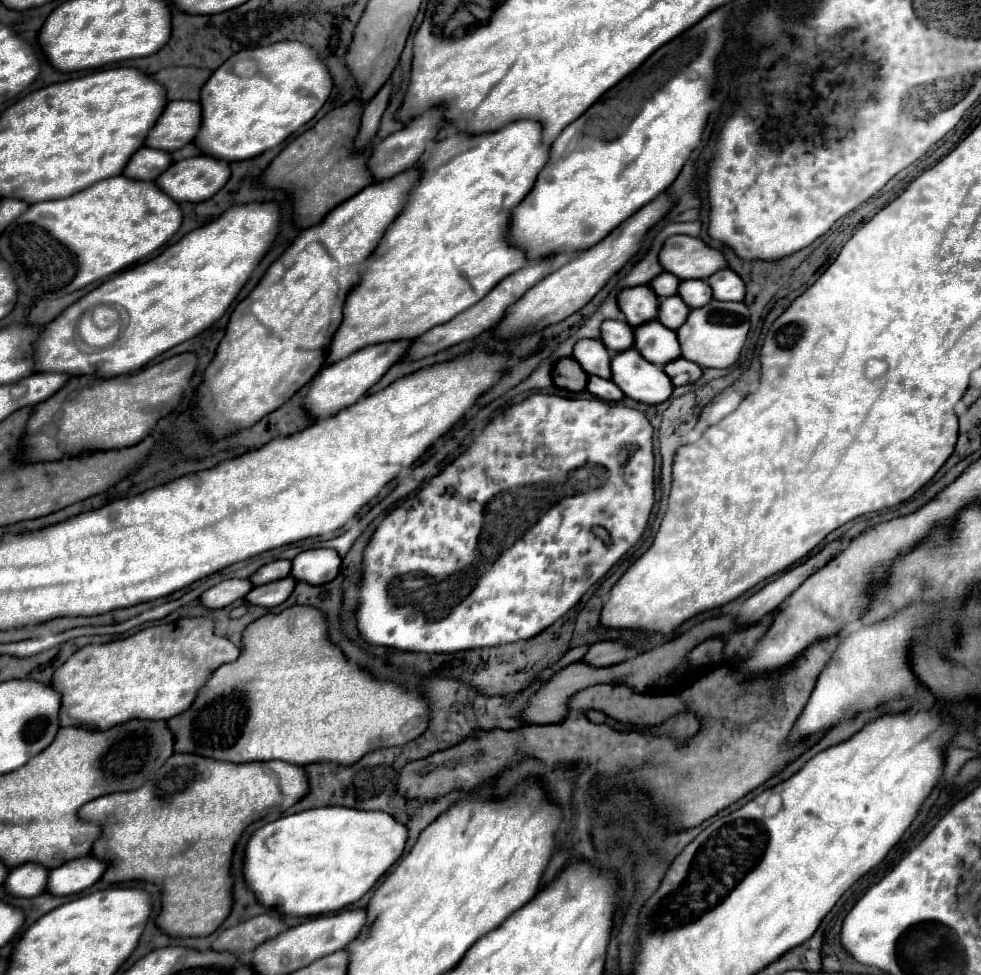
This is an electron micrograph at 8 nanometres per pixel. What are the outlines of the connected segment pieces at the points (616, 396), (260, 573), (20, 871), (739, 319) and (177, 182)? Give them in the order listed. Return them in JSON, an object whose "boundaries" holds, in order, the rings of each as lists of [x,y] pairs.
{"boundaries":[[[[589,376],[587,390],[593,396],[597,396],[601,400],[607,400],[607,402],[619,402],[619,400],[623,400],[623,392],[619,390],[619,386],[615,386],[615,382],[599,378],[599,376]]],[[[275,560],[275,562],[271,562],[271,564],[261,566],[261,568],[251,576],[251,582],[253,582],[255,586],[261,586],[261,584],[269,584],[269,582],[287,578],[289,574],[291,574],[291,560]]],[[[27,862],[15,870],[9,870],[5,886],[15,896],[33,898],[47,890],[47,874],[49,870],[45,866],[39,866],[37,862]]],[[[711,300],[703,308],[691,310],[687,322],[679,328],[677,338],[683,358],[699,364],[701,368],[729,368],[733,366],[745,346],[749,334],[749,308],[743,302]]],[[[203,154],[173,162],[155,182],[175,202],[203,202],[213,198],[229,176],[229,162]]]]}

